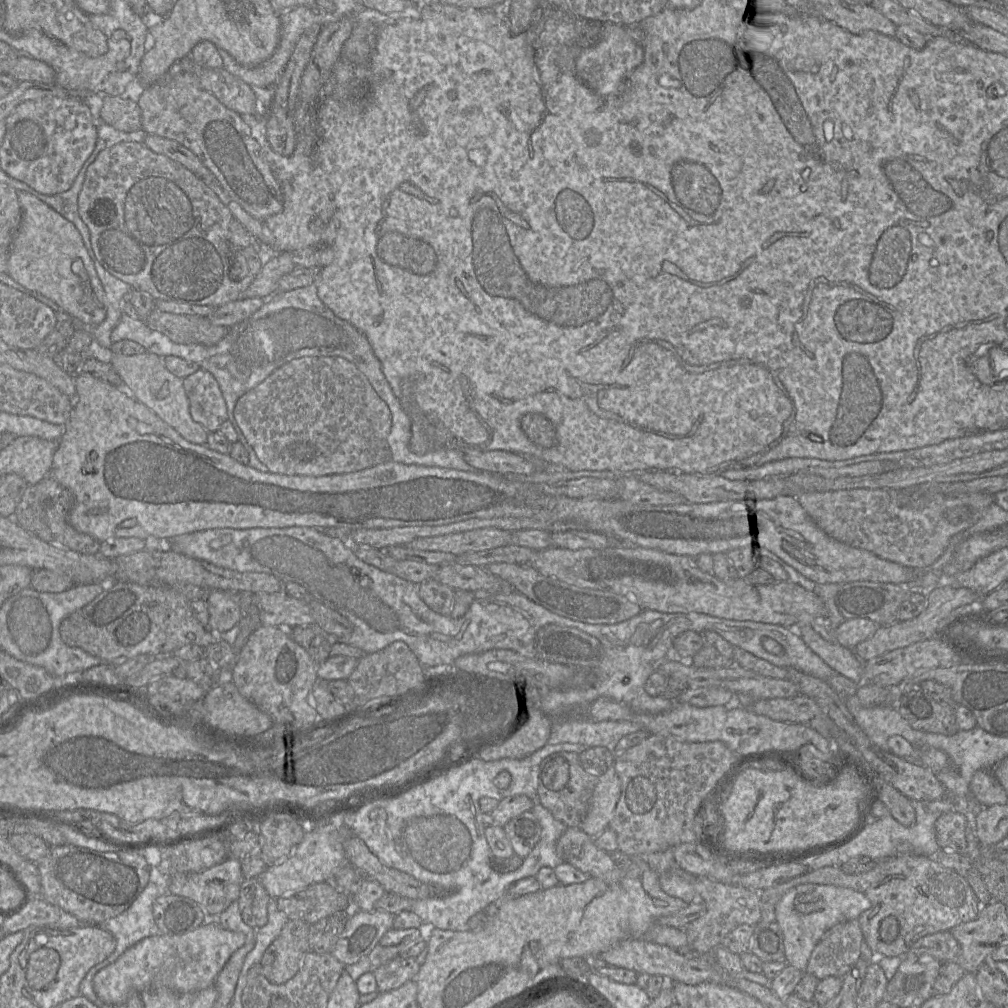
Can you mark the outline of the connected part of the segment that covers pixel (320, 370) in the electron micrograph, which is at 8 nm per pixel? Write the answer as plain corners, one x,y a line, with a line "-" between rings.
308,356
282,365
237,400
234,416
257,457
272,473
306,476
343,474
391,460
388,444
392,425
390,408
366,376
342,357

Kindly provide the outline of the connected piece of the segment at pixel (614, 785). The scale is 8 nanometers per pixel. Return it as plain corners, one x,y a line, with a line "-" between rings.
612,765
599,776
580,829
591,837
600,835
609,827
620,795
621,781

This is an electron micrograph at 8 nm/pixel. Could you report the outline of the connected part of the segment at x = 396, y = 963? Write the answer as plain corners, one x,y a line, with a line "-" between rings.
396,957
393,960
381,965
376,970
371,970
376,978
378,989
381,993
395,990
407,981
416,977
420,965
416,958

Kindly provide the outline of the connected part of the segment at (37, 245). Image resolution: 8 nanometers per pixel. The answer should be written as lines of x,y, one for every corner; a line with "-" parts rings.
19,191
18,201
22,219
10,246
7,274
57,303
87,328
97,327
106,317
106,294
80,232
35,195

